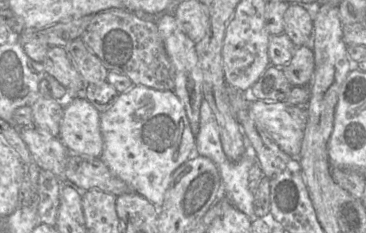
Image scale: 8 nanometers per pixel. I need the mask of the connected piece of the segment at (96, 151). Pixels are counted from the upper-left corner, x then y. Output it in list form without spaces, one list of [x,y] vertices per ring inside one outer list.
[[[84,95],[64,101],[58,138],[71,153],[100,157],[103,150],[100,112]]]

